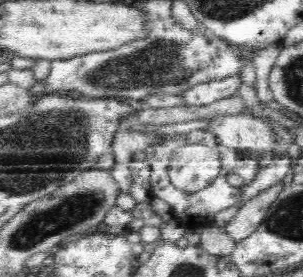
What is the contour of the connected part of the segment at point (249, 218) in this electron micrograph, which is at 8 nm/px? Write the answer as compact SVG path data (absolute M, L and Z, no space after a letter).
M277 182L268 190L259 192L246 204L243 204L235 216L225 224L223 230L235 243L241 243L254 231L257 231L259 224L266 218L267 211L275 201L275 198L283 190L283 184Z

